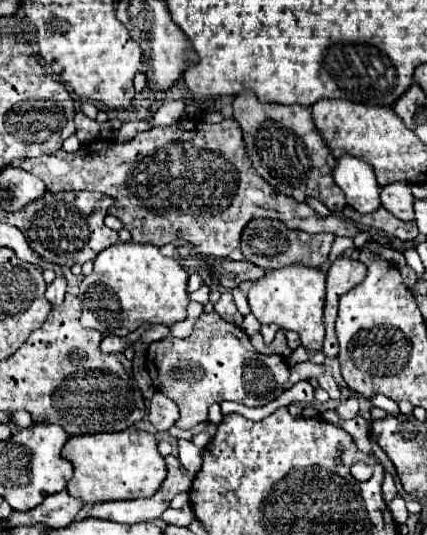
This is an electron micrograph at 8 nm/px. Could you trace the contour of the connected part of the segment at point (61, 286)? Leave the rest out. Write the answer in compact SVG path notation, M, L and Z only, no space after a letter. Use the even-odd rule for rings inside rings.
M57 276L57 278L47 286L47 290L45 290L45 298L47 298L53 306L57 306L57 304L63 302L65 288L67 288L67 280L65 280L65 276Z

